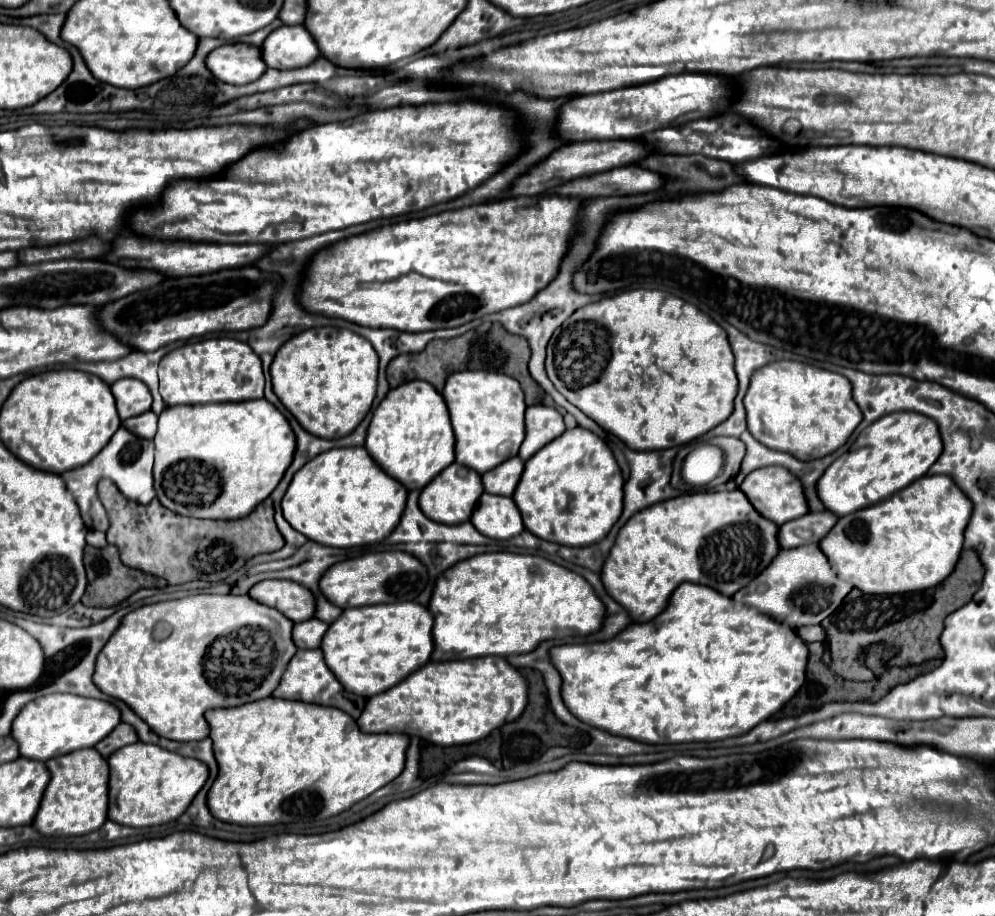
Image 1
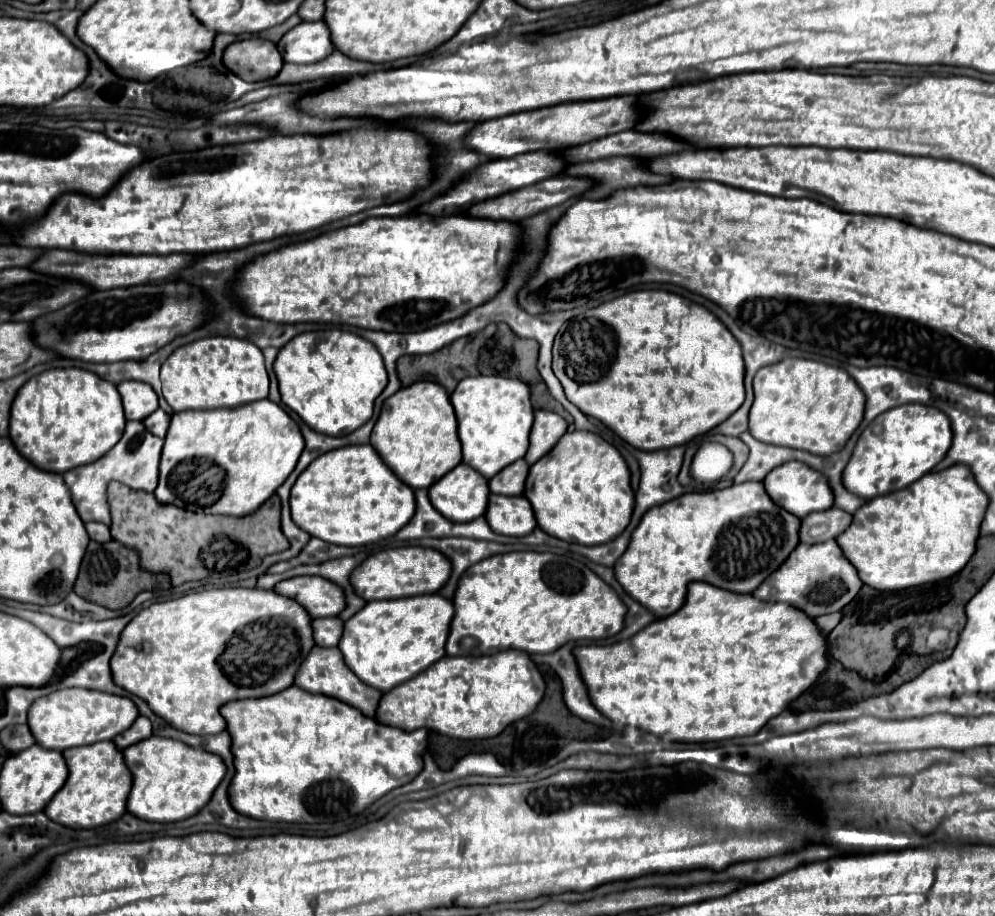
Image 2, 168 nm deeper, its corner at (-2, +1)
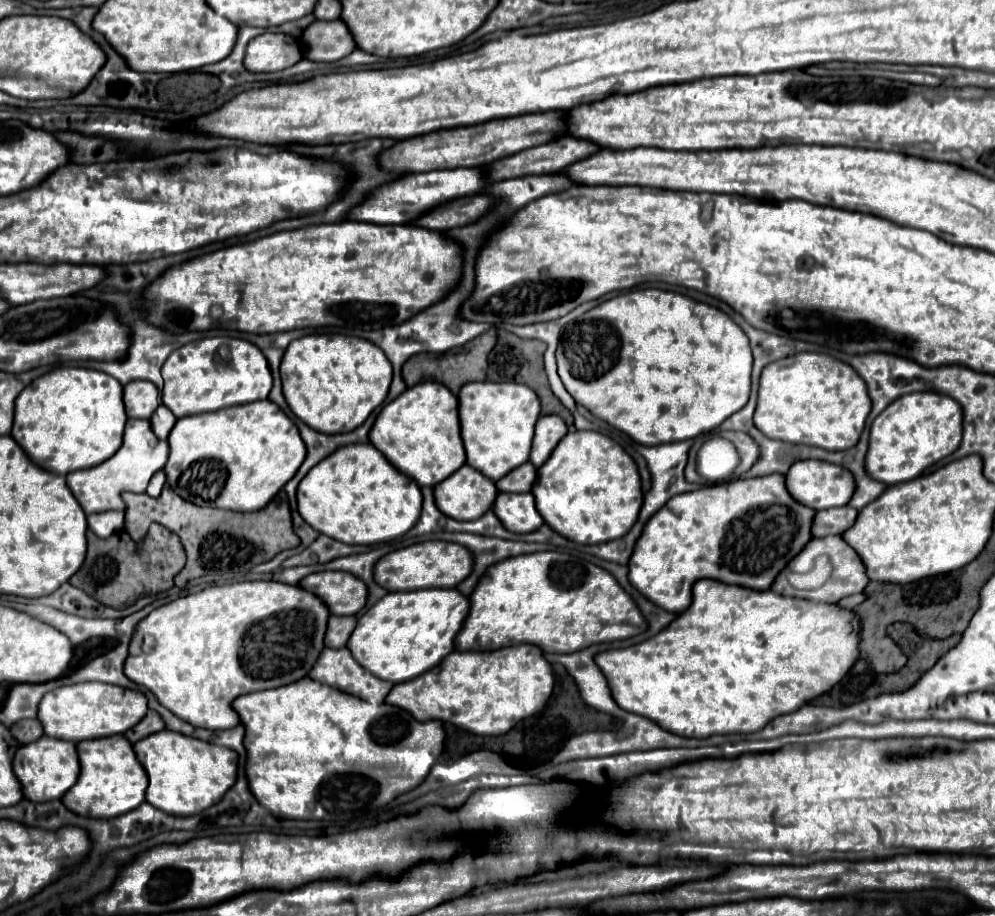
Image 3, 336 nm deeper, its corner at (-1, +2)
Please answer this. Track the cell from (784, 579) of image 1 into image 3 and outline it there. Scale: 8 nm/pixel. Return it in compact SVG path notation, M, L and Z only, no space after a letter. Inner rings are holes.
M826 536L826 538L814 538L808 542L808 546L802 550L800 556L796 556L786 568L784 572L774 580L772 584L772 590L776 594L782 594L782 596L794 596L794 598L806 598L806 600L814 600L814 602L838 602L850 594L856 594L856 592L862 592L868 584L868 576L866 576L866 566L862 562L862 558L856 554L856 550L852 546L848 546L844 542L842 536ZM818 556L828 556L832 566L834 566L834 574L832 578L828 578L828 582L824 586L820 586L818 590L798 590L798 588L792 588L786 580L786 574L788 572L808 572L808 568L814 568L814 560Z

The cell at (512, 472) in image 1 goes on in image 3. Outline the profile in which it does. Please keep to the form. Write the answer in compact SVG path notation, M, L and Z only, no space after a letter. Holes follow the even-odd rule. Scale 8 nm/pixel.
M526 462L516 470L512 470L510 474L506 474L496 486L502 492L530 492L534 482L536 482L536 468L530 462Z

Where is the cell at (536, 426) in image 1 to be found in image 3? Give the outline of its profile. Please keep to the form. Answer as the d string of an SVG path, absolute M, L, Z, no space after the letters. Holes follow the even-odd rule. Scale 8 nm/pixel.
M540 416L538 424L536 424L536 436L534 436L534 444L532 444L532 454L530 454L530 462L540 468L552 454L552 450L558 446L558 442L566 436L568 428L564 424L564 420L560 416Z

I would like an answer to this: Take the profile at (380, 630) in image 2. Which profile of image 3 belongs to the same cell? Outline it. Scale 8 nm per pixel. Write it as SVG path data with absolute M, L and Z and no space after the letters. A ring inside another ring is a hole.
M456 588L390 592L358 618L348 650L374 676L394 684L406 682L432 670L456 650L454 638L462 630L468 612L470 600Z

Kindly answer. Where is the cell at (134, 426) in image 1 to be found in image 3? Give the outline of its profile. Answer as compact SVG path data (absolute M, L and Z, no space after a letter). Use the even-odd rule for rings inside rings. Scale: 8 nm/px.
M160 404L160 406L156 408L156 412L152 414L152 418L150 418L150 424L152 424L154 434L156 434L160 440L166 440L168 434L170 434L170 430L172 430L172 426L176 424L176 416L174 416L164 404Z

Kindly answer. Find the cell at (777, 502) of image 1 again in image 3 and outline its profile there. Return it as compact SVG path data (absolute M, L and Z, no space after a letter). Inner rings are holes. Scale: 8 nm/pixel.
M802 460L788 470L786 486L788 486L788 492L794 498L798 498L798 502L814 510L826 510L834 506L846 506L850 502L852 490L854 490L854 478L850 470L844 470L844 466L836 466L822 460Z

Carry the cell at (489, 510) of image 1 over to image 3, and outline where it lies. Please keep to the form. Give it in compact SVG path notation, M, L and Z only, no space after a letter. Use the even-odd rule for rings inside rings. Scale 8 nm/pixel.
M500 492L494 502L494 512L506 530L516 534L528 534L538 530L544 520L536 510L534 496L528 494L506 494Z

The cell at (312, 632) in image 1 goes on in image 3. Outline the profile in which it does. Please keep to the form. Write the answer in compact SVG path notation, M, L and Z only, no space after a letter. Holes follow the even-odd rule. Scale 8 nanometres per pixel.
M330 616L328 632L326 632L326 646L328 648L344 648L348 644L350 634L356 628L356 616Z

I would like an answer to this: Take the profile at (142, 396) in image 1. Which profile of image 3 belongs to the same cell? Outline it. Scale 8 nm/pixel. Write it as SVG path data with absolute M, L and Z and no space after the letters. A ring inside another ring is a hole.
M136 380L124 386L124 406L130 418L150 418L158 408L158 388L148 380Z

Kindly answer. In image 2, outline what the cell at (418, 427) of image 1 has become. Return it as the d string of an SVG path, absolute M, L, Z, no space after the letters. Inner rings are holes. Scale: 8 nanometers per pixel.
M417 381L391 395L371 433L371 445L393 473L411 489L433 485L461 463L457 419L445 389L433 381Z

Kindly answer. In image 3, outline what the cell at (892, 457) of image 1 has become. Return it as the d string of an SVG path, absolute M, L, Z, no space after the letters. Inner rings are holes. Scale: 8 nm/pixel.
M914 392L894 400L876 416L870 428L866 470L888 486L918 478L926 468L950 456L962 440L962 408L956 400L936 392Z

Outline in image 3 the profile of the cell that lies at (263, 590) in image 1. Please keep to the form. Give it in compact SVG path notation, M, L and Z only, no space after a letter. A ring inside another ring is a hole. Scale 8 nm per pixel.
M316 572L306 576L300 586L320 596L332 614L352 616L366 606L366 584L348 572Z

